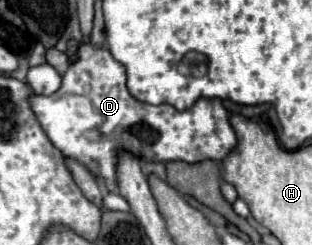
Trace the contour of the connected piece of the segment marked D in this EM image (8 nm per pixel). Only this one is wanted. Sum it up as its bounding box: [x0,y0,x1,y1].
[29,45,237,191]

